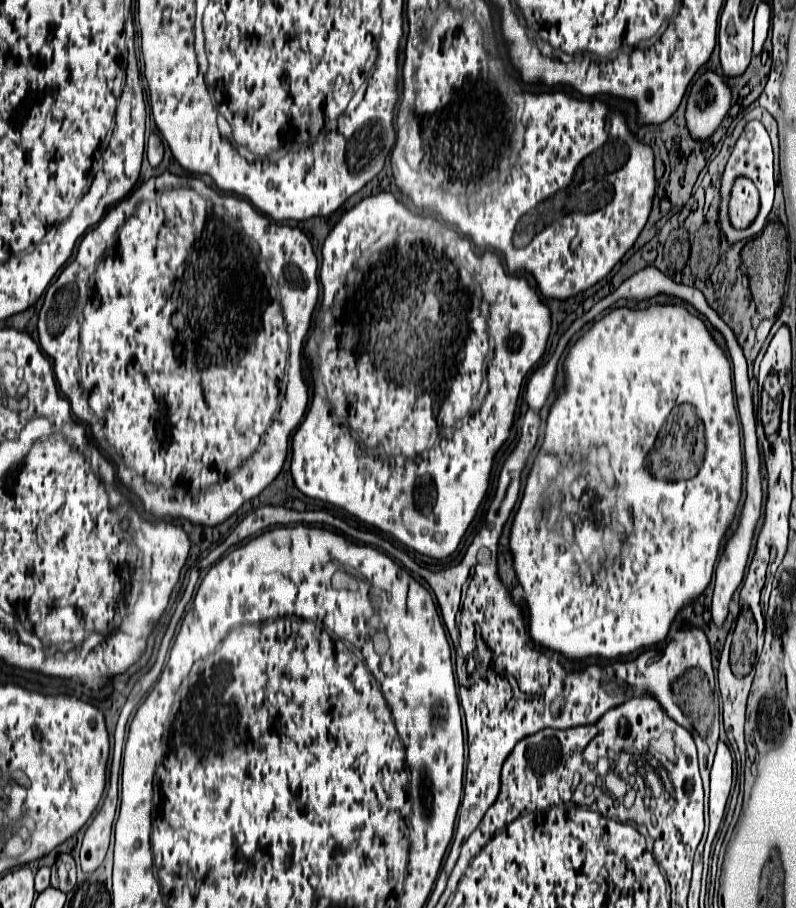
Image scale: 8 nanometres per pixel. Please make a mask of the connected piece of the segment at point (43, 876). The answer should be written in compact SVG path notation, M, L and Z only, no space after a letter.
M45 866L37 870L37 874L35 874L35 890L37 892L43 892L49 886L49 874L51 874L51 870Z

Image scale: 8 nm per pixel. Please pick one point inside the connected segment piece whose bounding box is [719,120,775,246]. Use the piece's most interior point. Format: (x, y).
(752, 156)

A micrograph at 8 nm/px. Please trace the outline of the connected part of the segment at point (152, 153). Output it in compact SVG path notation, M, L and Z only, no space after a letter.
M151 134L149 142L147 142L147 158L149 158L149 164L153 168L157 168L161 164L164 156L164 145L162 138L159 134Z

